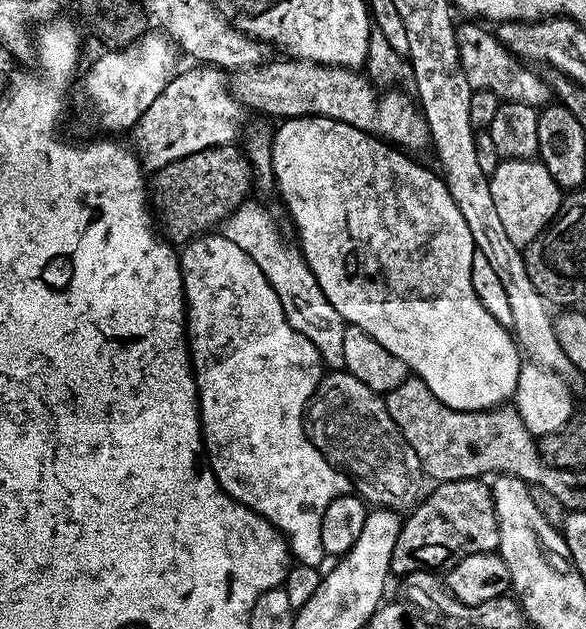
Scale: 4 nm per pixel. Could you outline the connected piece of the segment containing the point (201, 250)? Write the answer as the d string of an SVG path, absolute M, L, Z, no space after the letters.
M201 235L183 246L180 258L180 274L184 280L184 300L186 302L186 340L188 342L188 352L194 376L196 378L196 399L200 407L200 432L204 443L204 453L207 464L210 466L216 481L222 486L226 493L229 493L236 501L241 501L247 509L252 509L258 515L265 517L271 525L275 525L284 534L291 556L300 563L320 563L326 557L322 545L322 519L326 515L326 507L330 507L333 497L341 496L342 491L350 482L349 474L339 470L335 465L319 453L314 447L314 443L309 441L307 432L302 431L302 411L307 410L312 394L320 385L323 379L326 366L320 357L318 347L306 339L288 321L288 316L284 313L284 308L280 302L280 297L274 291L274 287L262 275L258 263L238 243L234 243L223 235Z

